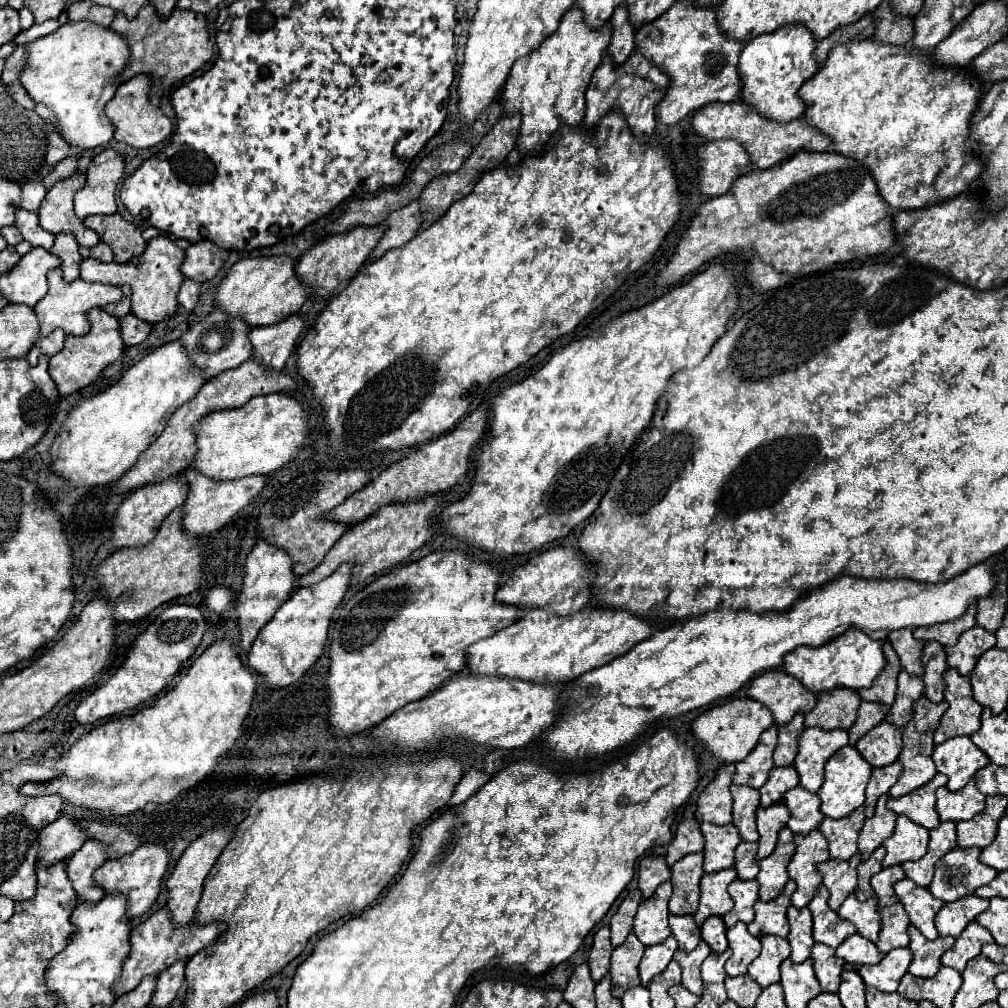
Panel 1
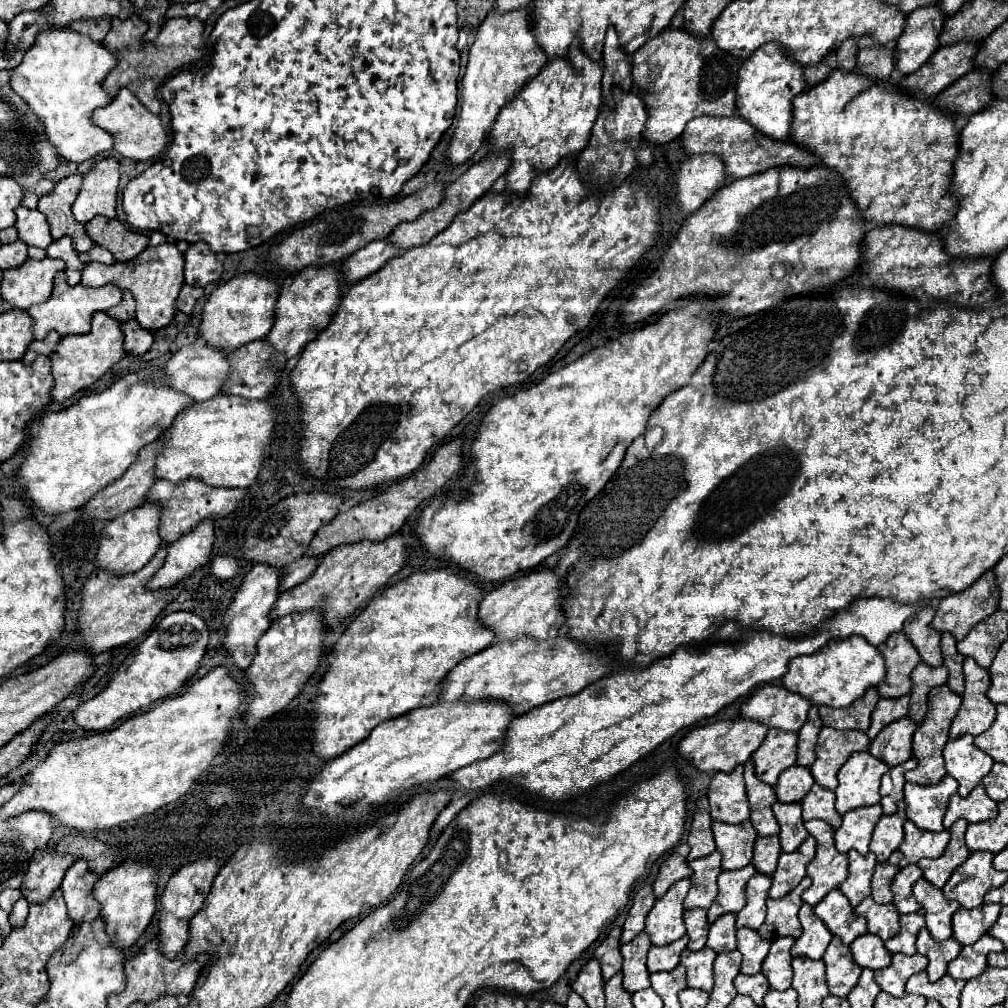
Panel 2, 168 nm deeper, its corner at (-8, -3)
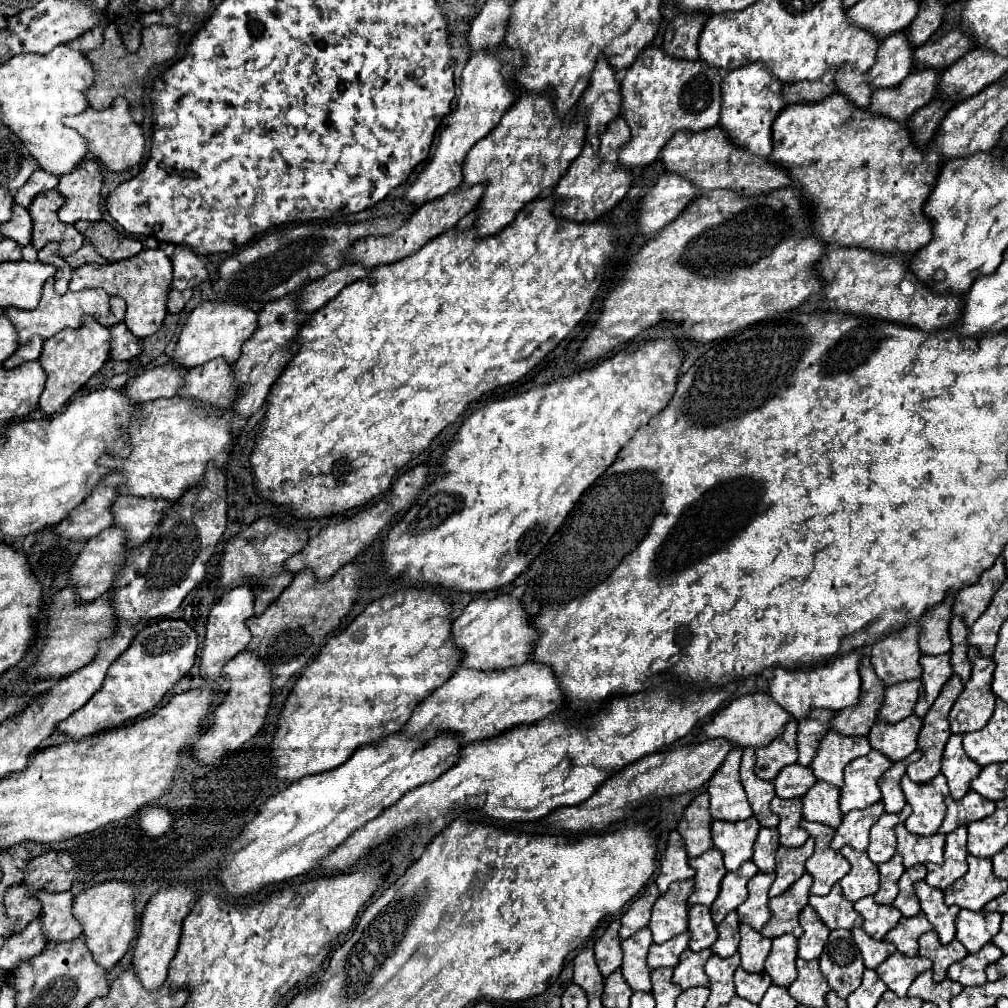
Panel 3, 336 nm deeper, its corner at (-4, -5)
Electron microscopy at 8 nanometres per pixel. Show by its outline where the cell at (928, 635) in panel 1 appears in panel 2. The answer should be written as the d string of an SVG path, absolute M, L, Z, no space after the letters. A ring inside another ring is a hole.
M987 570L967 590L943 598L931 626L941 632L951 632L957 640L963 640L977 622L997 610L997 604L999 590L995 590L995 572Z

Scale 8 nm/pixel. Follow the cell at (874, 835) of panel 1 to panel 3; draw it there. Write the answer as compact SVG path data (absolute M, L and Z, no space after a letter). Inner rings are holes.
M907 804L901 812L897 814L883 814L875 826L871 828L871 842L867 848L869 860L875 864L883 864L889 862L891 856L895 854L895 846L897 846L897 838L895 838L895 826L905 822L911 816L911 806Z

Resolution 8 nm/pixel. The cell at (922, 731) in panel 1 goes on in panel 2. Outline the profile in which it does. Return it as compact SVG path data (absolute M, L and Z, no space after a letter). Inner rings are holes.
M947 684L943 686L937 686L935 690L931 690L929 694L929 712L925 716L925 720L919 724L915 736L913 736L913 756L919 760L917 768L915 770L909 770L905 774L905 778L909 782L915 782L915 784L937 784L947 772L945 772L945 764L943 764L943 748L949 740L949 726L957 714L961 706L961 696L955 694L953 690L949 690Z

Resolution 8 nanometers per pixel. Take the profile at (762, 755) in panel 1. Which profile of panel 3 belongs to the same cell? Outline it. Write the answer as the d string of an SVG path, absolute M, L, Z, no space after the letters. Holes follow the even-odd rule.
M789 722L785 732L771 740L771 744L761 746L755 750L757 762L755 762L755 774L761 780L773 780L783 766L797 762L797 722Z

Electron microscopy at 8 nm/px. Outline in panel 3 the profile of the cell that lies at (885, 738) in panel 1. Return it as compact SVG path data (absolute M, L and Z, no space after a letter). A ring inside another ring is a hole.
M911 714L909 718L889 724L889 722L875 722L869 732L871 748L879 750L891 762L905 760L917 748L917 734L921 730L921 718Z

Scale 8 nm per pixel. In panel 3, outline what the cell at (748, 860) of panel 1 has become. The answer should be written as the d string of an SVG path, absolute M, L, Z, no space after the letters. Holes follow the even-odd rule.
M761 828L753 846L753 862L761 872L775 872L777 848L779 848L777 828Z

